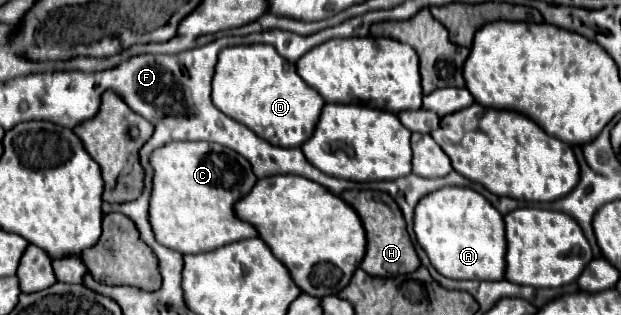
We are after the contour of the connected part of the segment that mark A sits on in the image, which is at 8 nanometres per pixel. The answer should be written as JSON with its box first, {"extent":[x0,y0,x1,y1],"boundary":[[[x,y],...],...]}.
{"extent":[414,186,506,280],"boundary":[[[446,186],[424,196],[414,210],[414,234],[432,266],[452,280],[502,280],[506,238],[500,212],[476,190]]]}

